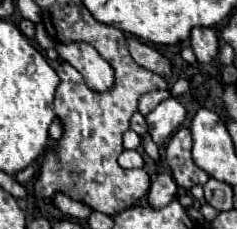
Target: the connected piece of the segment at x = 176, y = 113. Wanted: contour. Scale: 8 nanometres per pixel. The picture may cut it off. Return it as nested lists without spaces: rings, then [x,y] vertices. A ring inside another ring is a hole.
[[[170,97],[162,101],[152,113],[146,115],[146,123],[150,127],[148,131],[154,143],[162,145],[182,125],[184,119],[186,119],[186,107],[178,99]]]

